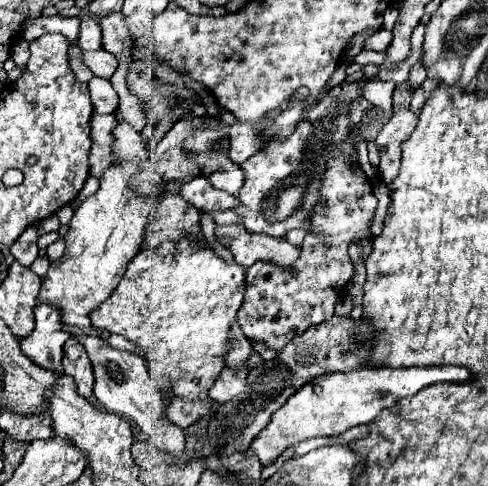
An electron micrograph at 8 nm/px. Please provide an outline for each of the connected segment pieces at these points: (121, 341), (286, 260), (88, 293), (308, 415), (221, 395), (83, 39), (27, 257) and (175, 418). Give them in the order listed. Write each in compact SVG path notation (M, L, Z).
M111 334L105 338L105 342L113 348L119 348L119 350L129 350L129 352L135 352L135 344L131 344L127 338L123 336L117 336L117 334Z
M241 224L217 226L215 238L227 250L231 250L235 262L245 268L253 266L257 260L287 266L299 258L299 250L293 248L293 244L289 244L287 240L279 240L267 234L251 234Z
M119 122L113 134L115 134L115 142L113 142L113 160L115 160L115 164L101 176L101 180L99 180L101 188L93 196L89 196L75 210L75 214L73 214L73 218L69 222L69 230L65 234L65 254L59 260L53 260L49 264L49 270L47 270L45 278L41 280L41 290L39 290L39 296L37 296L37 302L51 304L51 306L55 306L59 310L63 324L75 326L83 334L89 334L89 336L95 336L95 334L99 336L99 332L91 326L87 314L111 296L111 292L121 282L127 264L139 254L145 230L149 226L149 220L153 220L151 212L159 202L159 198L153 202L153 198L133 194L127 188L129 178L149 160L149 146L145 146L145 142L141 140L141 132L133 132L133 128L129 124Z
M427 366L427 368L361 368L349 374L329 374L315 382L299 388L273 416L263 432L251 442L249 454L255 454L263 466L273 464L289 446L317 438L317 436L337 436L345 430L369 424L381 410L389 408L401 398L417 394L421 388L435 382L465 382L471 374L463 366Z
M225 366L221 370L221 376L215 380L215 384L209 390L209 396L215 402L227 402L231 400L235 394L241 394L247 386L247 372L239 370L239 368L229 368Z
M83 16L81 18L77 44L81 44L81 50L99 50L101 48L99 22L95 22L91 16Z
M38 224L28 226L21 238L11 246L11 254L15 256L15 260L25 267L30 267L38 257L37 228Z
M175 398L167 406L167 420L177 424L181 430L187 426L195 424L201 416L209 414L211 408L215 408L215 402L209 398L203 400L185 400L185 398Z

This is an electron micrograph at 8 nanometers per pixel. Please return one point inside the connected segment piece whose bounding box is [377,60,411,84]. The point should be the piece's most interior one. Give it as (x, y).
(401, 73)

